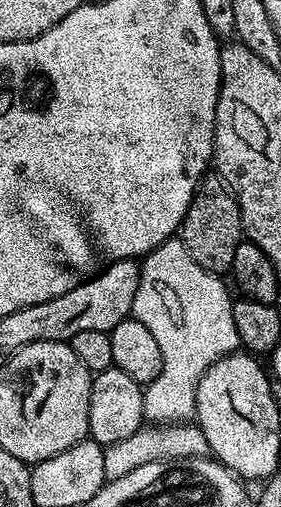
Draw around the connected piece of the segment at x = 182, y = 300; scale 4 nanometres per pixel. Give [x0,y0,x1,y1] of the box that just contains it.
[132,238,239,426]

